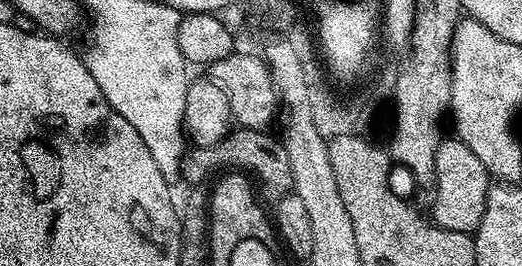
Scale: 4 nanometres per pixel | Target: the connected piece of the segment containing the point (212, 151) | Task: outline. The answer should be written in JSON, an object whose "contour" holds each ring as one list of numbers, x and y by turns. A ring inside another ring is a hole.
{"contour":[[236,127,217,145,201,145,193,148,184,159,183,180,185,182,187,180,204,181,219,165,232,165,228,167,235,167,237,170,247,171,249,174,256,173,257,178,255,177,255,180,257,182,260,180,273,193,273,198,283,197,292,188,290,159,284,150,283,140,276,138,275,141,270,134,271,132,263,129,241,129]]}

